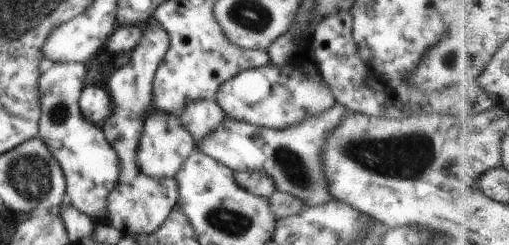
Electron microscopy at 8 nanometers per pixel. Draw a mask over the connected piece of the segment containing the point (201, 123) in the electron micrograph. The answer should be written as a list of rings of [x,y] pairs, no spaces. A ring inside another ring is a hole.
[[[193,100],[186,104],[183,112],[175,112],[180,122],[187,127],[196,142],[206,138],[227,118],[215,100]]]

